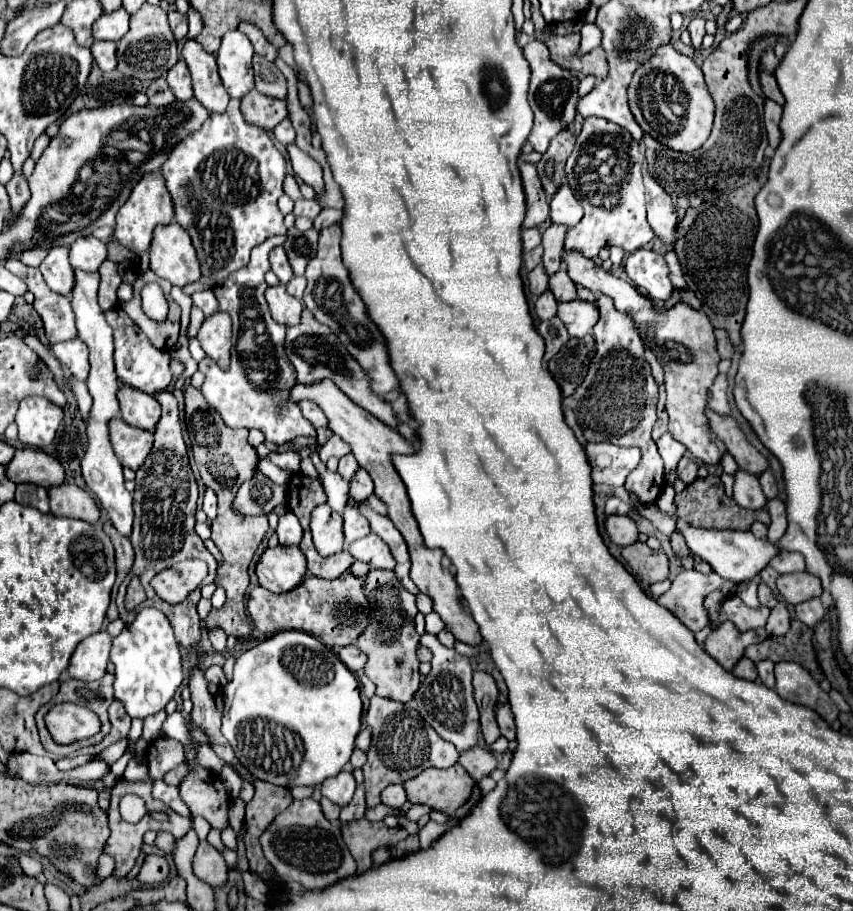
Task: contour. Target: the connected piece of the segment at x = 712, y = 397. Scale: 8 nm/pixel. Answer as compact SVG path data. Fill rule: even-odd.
M719 375L709 389L709 409L719 413L719 415L729 415L731 405L729 405L729 381L725 375Z

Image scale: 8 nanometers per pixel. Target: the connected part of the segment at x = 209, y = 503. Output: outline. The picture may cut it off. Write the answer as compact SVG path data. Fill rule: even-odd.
M207 489L205 495L203 495L203 511L207 513L207 517L209 517L211 521L213 521L215 515L217 515L217 497L215 497L215 493L213 493L211 489Z

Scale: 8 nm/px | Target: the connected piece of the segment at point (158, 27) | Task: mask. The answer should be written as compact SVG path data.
M145 3L133 17L129 33L117 43L117 71L129 77L139 77L153 81L165 77L167 71L177 63L177 41L167 23L167 13L159 5Z

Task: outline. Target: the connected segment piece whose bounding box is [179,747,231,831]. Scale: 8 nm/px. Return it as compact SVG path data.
M185 749L187 765L189 765L189 775L185 781L179 785L181 797L191 809L191 815L201 815L205 817L211 827L223 831L229 827L227 811L229 811L229 795L225 789L225 783L221 781L219 775L195 765L195 755L197 749Z

